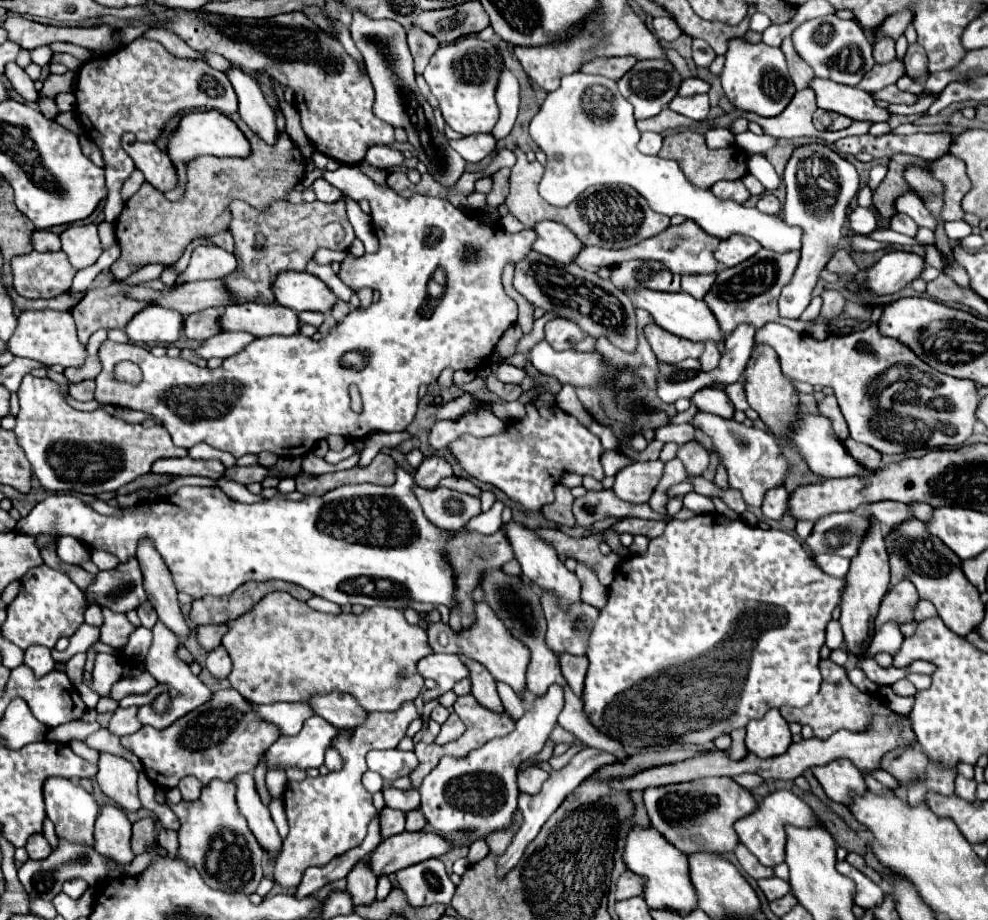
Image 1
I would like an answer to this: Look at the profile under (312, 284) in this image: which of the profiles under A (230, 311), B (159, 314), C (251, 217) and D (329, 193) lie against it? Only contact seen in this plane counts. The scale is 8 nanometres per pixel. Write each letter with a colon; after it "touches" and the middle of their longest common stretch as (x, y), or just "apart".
A: touches (286, 306)
B: apart
C: touches (273, 281)
D: apart

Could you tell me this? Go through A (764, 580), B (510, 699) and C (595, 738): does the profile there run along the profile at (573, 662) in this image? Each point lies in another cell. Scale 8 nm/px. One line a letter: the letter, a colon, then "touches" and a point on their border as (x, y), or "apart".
A: touches (585, 674)
B: apart
C: touches (571, 690)

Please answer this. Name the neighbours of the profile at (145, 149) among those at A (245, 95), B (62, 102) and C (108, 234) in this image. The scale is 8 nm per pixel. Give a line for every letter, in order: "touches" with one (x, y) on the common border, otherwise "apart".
A: apart
B: apart
C: apart

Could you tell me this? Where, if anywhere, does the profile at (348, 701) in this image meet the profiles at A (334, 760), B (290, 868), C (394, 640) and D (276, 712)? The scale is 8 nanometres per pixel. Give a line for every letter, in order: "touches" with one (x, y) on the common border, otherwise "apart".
A: apart
B: touches (357, 726)
C: touches (342, 692)
D: touches (311, 707)

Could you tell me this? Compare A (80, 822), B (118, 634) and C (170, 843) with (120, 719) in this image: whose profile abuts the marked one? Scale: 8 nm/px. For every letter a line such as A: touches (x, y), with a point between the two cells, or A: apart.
A: apart
B: apart
C: apart

